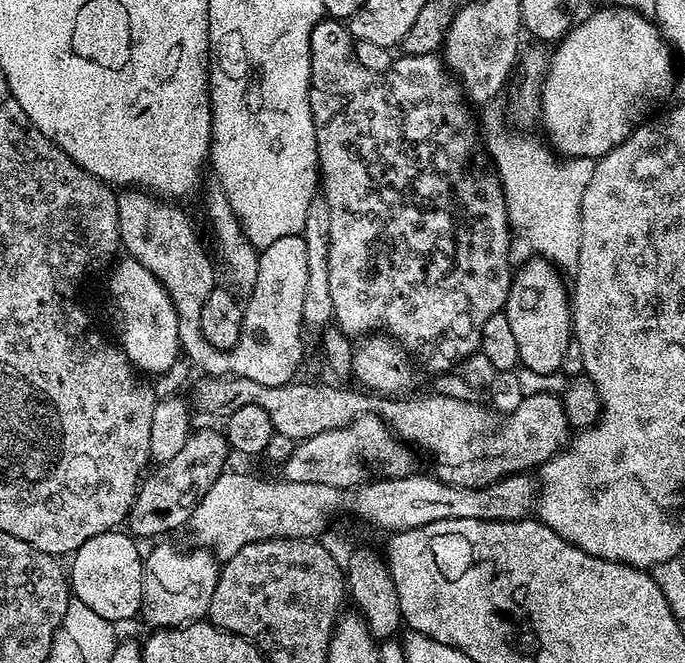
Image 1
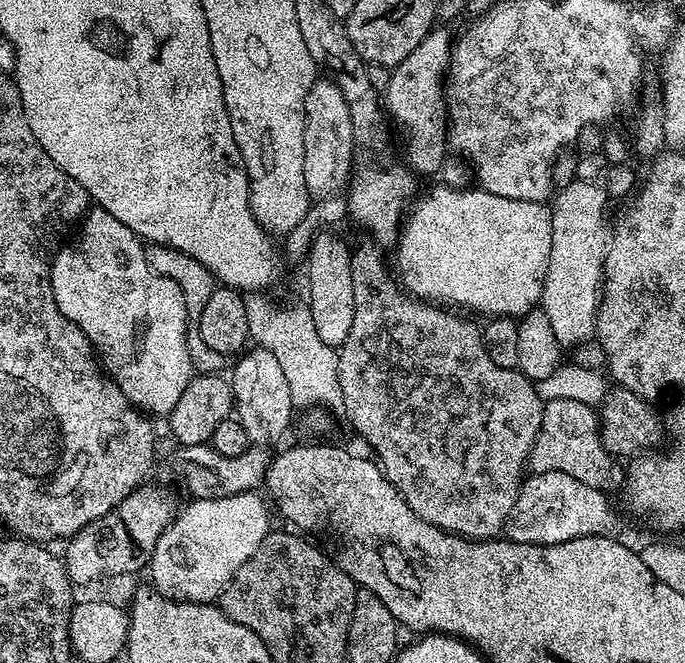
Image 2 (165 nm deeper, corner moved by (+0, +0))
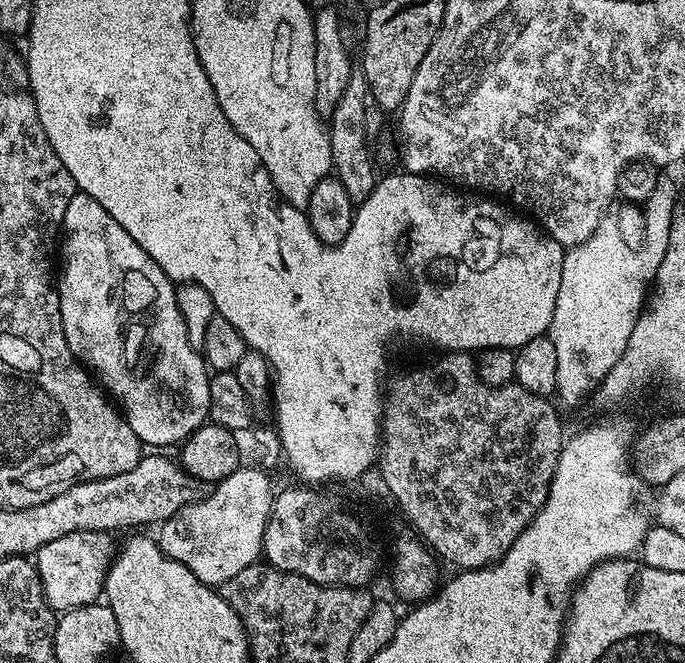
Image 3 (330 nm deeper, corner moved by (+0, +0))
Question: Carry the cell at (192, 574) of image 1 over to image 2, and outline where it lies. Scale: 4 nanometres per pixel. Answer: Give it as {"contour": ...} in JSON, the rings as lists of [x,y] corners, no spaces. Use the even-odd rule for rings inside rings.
{"contour":[[[243,492],[226,498],[213,500],[192,500],[177,511],[176,519],[158,538],[152,551],[150,569],[152,568],[151,587],[171,600],[185,600],[195,604],[211,604],[219,601],[226,586],[238,574],[238,570],[258,550],[262,538],[270,531],[268,525],[268,508],[263,495],[256,492]]]}

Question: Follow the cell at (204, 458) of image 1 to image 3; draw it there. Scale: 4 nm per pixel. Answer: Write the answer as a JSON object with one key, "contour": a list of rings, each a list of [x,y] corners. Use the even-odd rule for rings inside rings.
{"contour":[[[75,532],[46,542],[46,546],[34,553],[44,597],[53,612],[63,614],[101,599],[104,579],[108,577],[108,568],[114,559],[112,540],[106,532]]]}

